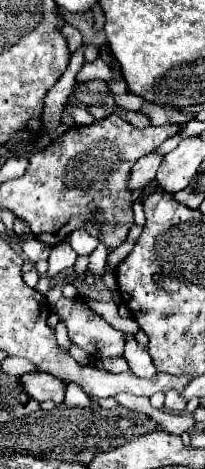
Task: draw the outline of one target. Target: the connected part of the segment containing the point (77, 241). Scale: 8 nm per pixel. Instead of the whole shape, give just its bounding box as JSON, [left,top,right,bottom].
[69,229,99,255]

